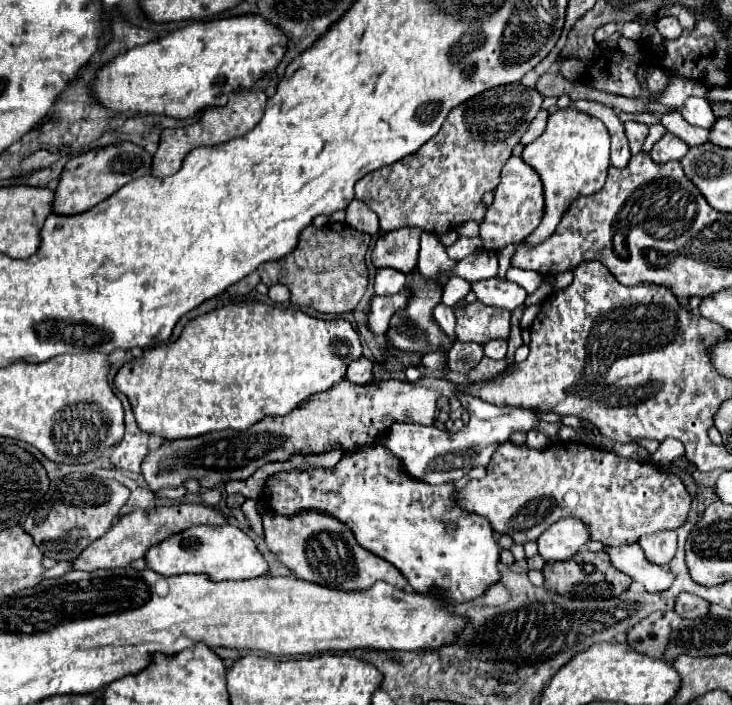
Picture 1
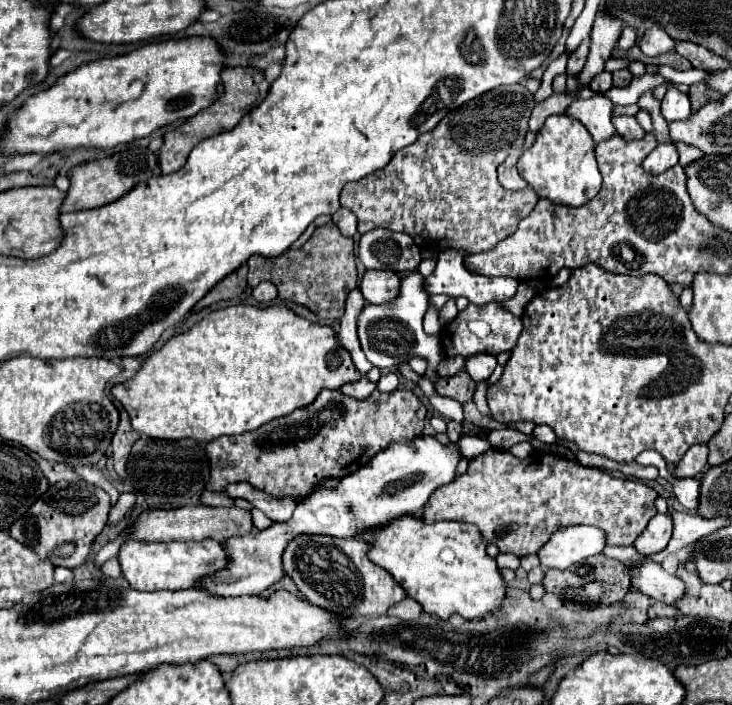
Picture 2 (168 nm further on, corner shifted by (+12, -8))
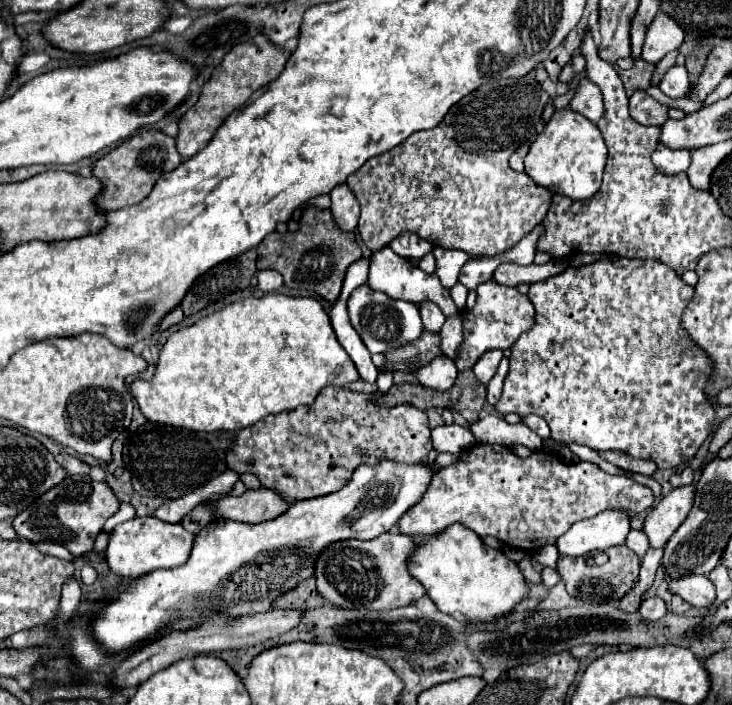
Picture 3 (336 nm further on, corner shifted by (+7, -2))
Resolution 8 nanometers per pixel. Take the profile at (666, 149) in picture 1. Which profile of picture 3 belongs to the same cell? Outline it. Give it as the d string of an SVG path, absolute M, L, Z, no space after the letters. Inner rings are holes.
M657 146L657 150L653 152L653 164L663 174L687 172L687 168L691 164L691 154L689 152L673 152L665 146Z

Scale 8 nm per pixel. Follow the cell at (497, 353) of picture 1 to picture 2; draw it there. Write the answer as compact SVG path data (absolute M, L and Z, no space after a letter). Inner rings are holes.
M476 354L476 356L470 356L466 360L466 372L476 380L488 380L490 374L494 372L496 368L496 356L494 354Z

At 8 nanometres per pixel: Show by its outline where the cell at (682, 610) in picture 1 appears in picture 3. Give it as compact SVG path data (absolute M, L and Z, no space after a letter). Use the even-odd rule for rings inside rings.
M647 598L641 602L641 608L639 608L639 614L643 620L649 620L649 622L657 622L665 616L667 608L665 608L665 602L661 598Z

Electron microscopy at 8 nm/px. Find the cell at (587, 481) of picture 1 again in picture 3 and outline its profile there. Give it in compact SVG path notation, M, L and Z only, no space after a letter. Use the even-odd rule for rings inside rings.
M473 444L463 450L459 458L437 470L431 478L429 488L421 496L421 500L411 506L405 516L397 522L401 534L409 536L435 536L449 528L451 524L463 524L473 530L477 536L495 536L503 544L511 544L513 548L533 552L535 548L555 544L561 534L565 534L575 522L591 518L603 510L627 510L631 516L643 510L649 510L655 504L655 496L649 486L637 484L627 476L611 476L603 472L593 462L563 462L559 456L549 452L533 452L529 458L519 458L507 446L499 444Z

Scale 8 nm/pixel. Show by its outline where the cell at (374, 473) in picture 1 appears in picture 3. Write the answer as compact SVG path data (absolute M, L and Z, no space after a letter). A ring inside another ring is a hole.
M461 524L447 528L441 536L421 540L421 544L417 546L417 552L413 552L413 558L409 558L409 572L411 572L413 578L417 578L425 586L427 596L437 604L437 608L443 614L459 612L469 622L471 620L473 622L493 622L495 618L513 612L513 608L529 592L527 580L521 574L517 562L509 560L501 550L485 546L475 532L469 532L469 528L461 528Z

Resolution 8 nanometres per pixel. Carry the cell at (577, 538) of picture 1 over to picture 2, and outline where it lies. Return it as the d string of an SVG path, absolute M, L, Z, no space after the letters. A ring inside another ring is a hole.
M566 526L556 530L538 550L544 568L566 570L588 556L600 554L604 548L604 532L596 526Z

